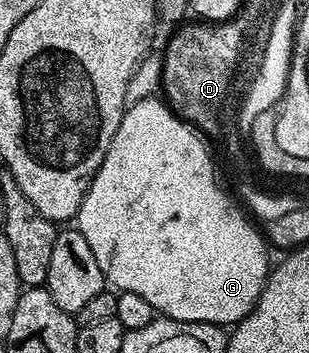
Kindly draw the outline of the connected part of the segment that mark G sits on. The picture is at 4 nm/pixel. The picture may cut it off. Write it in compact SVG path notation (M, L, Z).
M151 96L125 108L124 118L118 123L118 131L114 131L114 139L80 203L80 210L76 212L75 228L80 230L86 243L90 243L90 251L94 251L94 259L98 259L98 267L102 267L105 282L113 290L133 293L141 299L146 299L146 303L150 303L150 307L155 309L157 314L173 321L205 321L221 327L235 326L236 322L242 320L251 309L255 309L260 292L268 282L270 272L268 251L270 252L270 249L266 244L265 234L261 230L259 233L244 218L243 208L240 210L222 190L218 189L220 187L218 182L212 178L199 133L191 129L187 121L176 116L163 100L156 100L155 96Z

